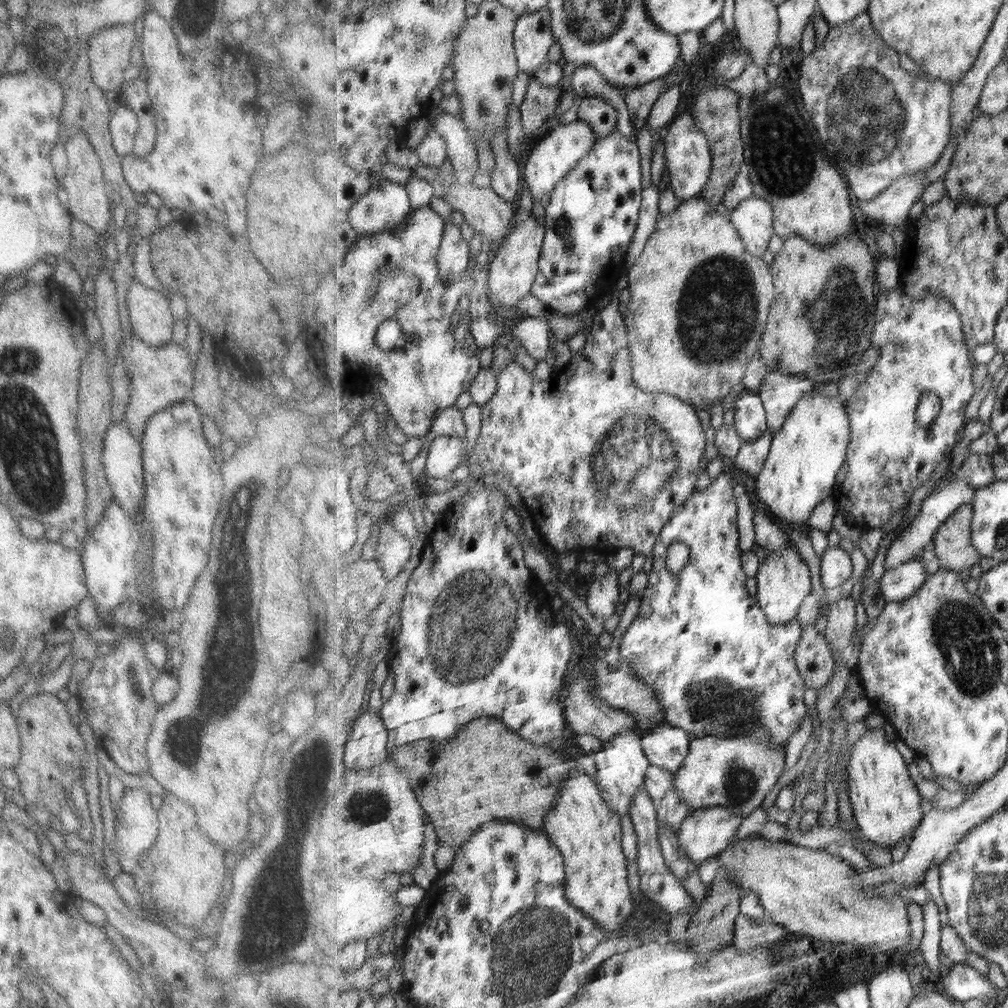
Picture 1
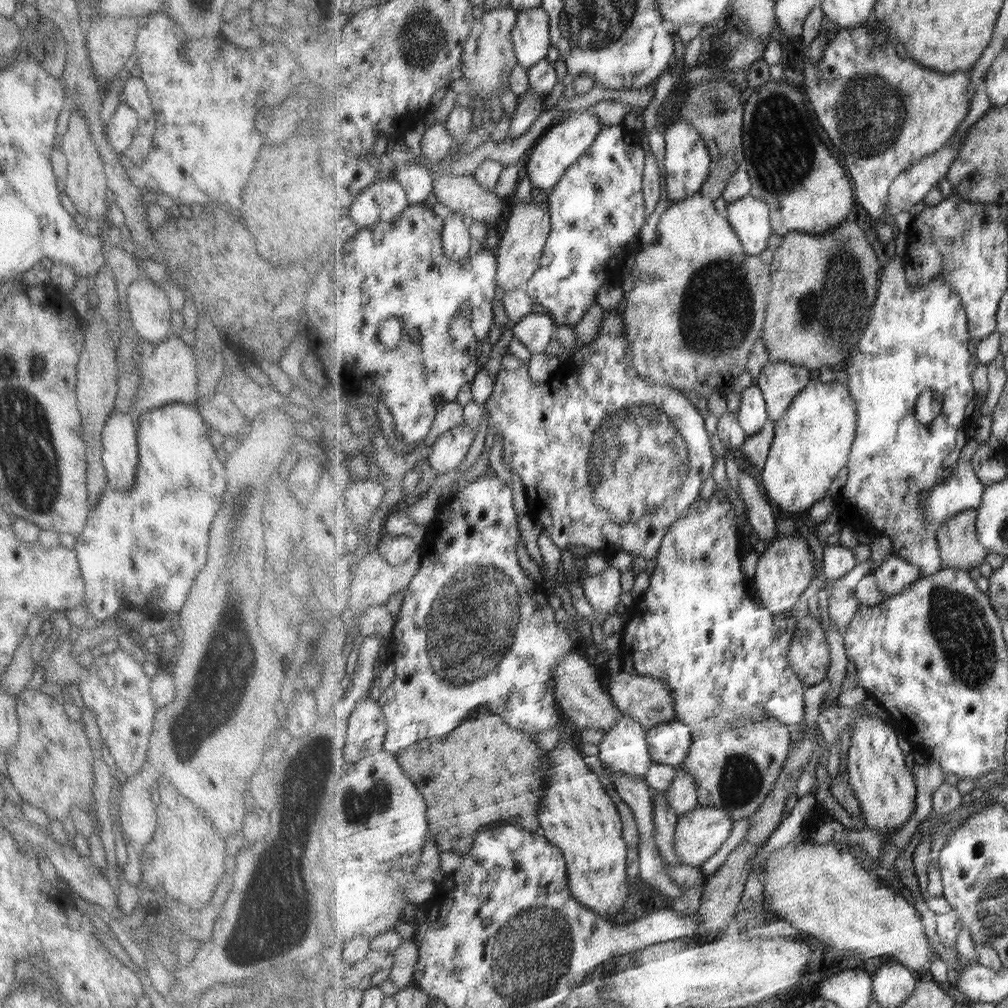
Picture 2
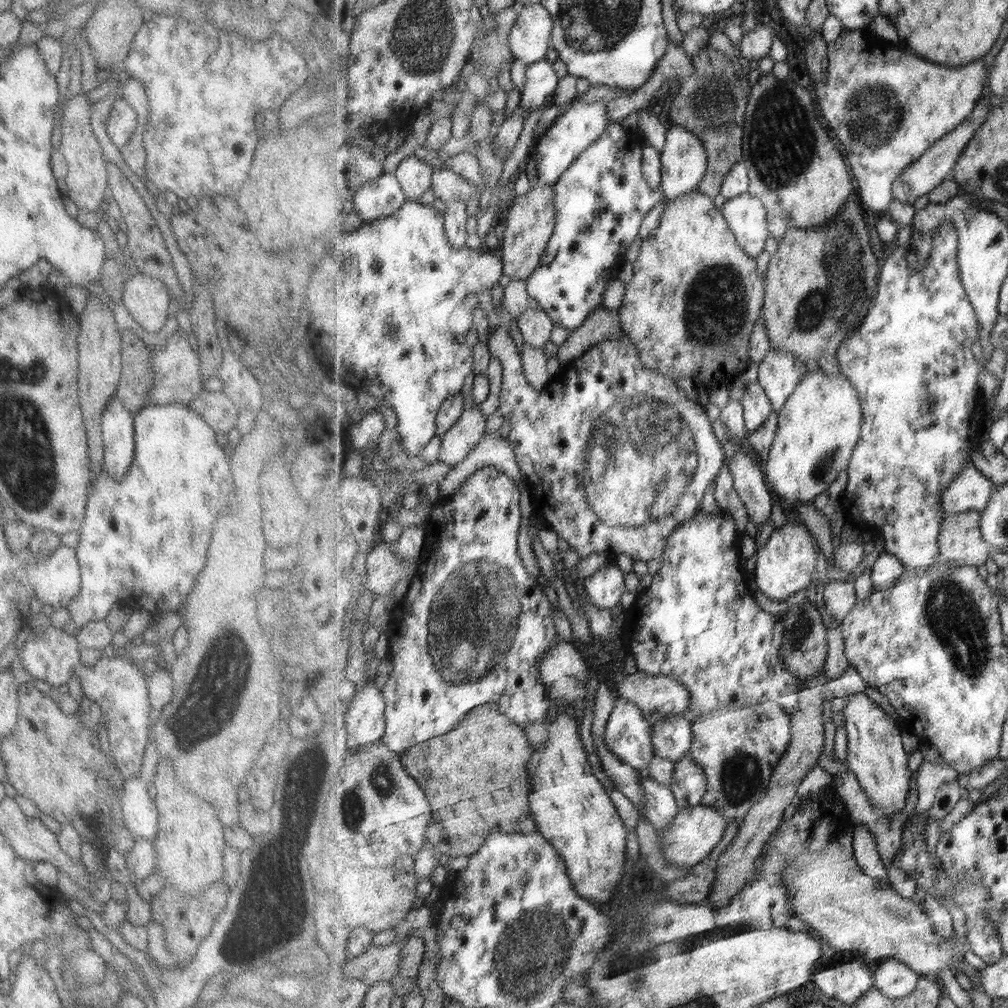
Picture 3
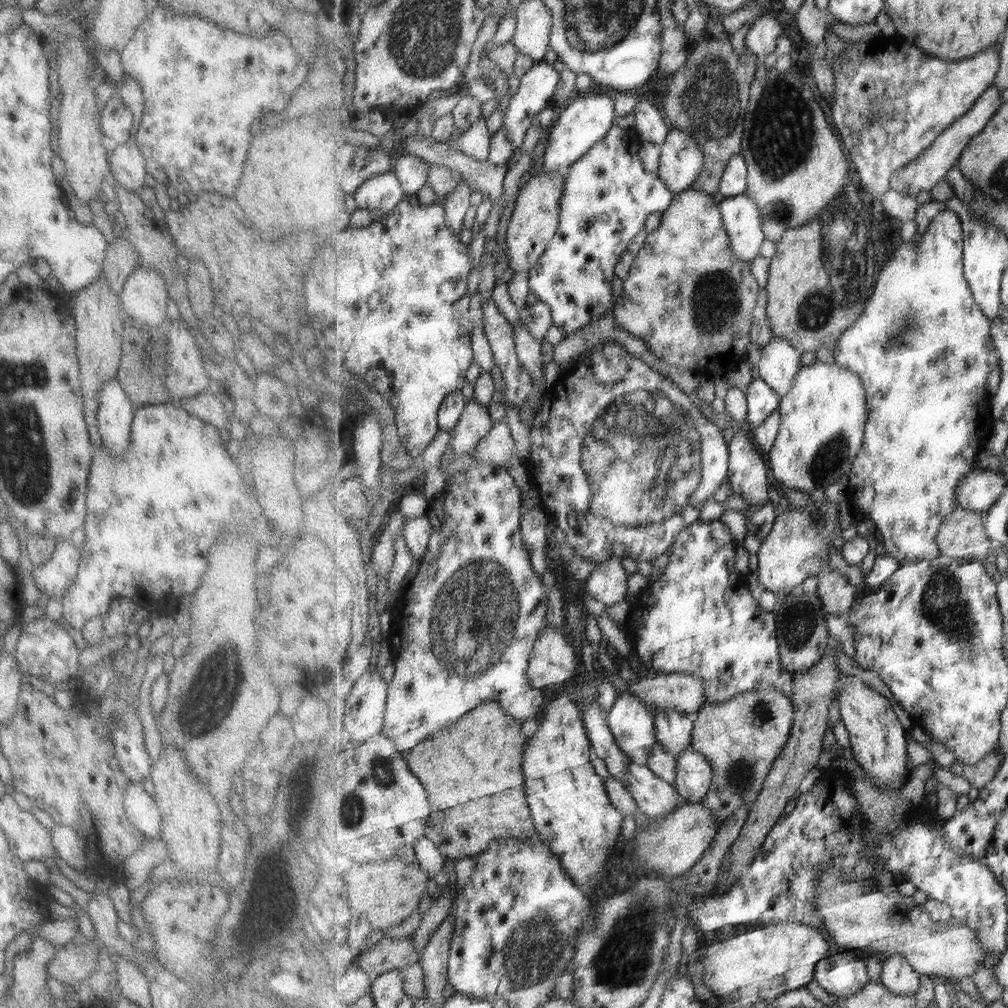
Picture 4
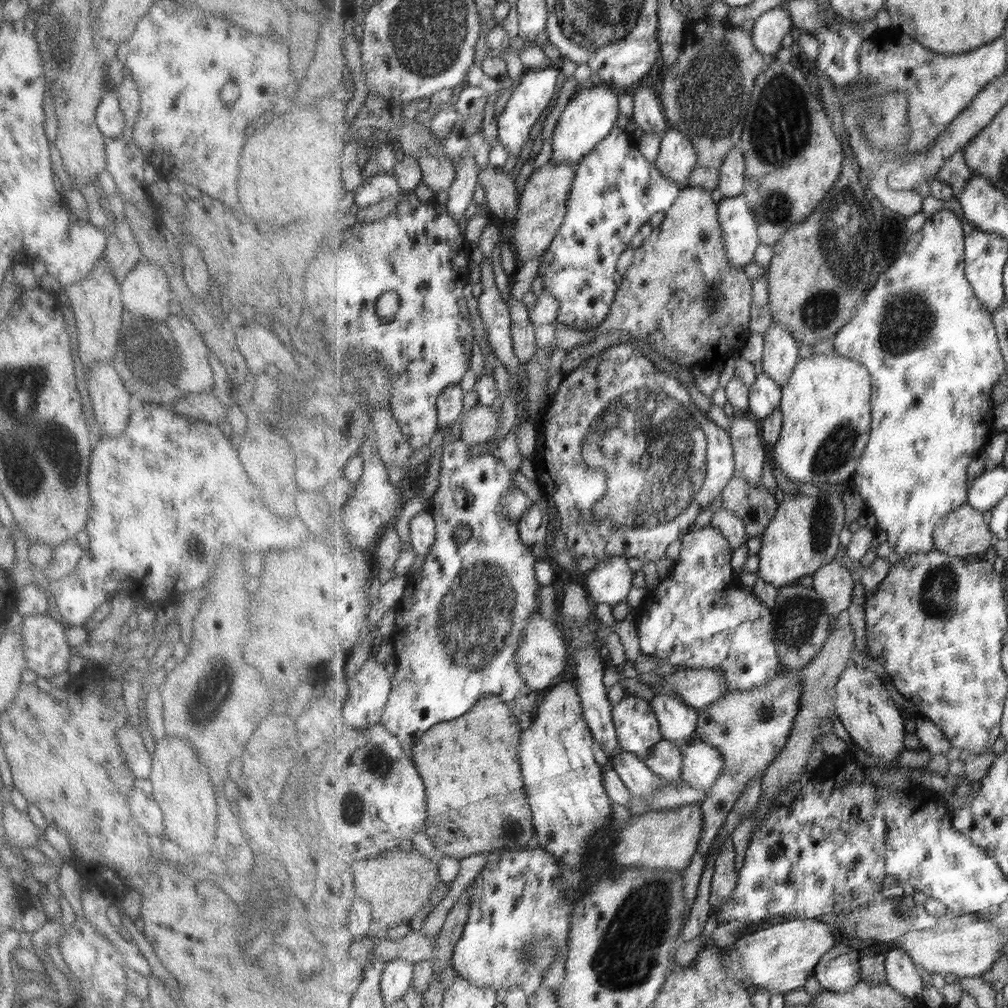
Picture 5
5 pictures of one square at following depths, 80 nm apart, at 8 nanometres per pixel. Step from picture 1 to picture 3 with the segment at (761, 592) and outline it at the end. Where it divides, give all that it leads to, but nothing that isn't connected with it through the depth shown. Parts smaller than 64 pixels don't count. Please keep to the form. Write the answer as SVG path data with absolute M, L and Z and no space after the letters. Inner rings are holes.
M787 522L776 529L767 545L756 555L755 581L759 590L770 600L791 603L793 594L801 592L811 584L815 577L817 564L817 542L807 526L802 523Z

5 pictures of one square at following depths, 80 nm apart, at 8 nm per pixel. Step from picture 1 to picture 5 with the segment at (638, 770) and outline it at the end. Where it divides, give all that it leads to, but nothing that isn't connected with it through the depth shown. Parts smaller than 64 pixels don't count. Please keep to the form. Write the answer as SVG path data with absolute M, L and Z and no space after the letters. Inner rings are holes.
M630 696L621 699L613 709L620 748L636 753L643 761L649 758L651 749L663 740L660 721L652 703Z

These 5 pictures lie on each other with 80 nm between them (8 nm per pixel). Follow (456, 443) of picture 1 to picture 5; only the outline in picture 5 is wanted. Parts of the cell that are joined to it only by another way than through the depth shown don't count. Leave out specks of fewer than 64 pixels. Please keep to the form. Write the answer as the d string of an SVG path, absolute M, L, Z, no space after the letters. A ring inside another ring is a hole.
M476 403L462 419L461 438L471 447L481 442L486 443L495 438L497 432L501 430L501 418L503 418L502 412L498 414L490 407Z

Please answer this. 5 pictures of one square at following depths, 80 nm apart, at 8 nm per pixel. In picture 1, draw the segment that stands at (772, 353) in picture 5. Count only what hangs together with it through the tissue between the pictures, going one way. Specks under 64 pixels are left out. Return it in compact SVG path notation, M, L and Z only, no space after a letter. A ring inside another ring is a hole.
M779 370L765 375L758 395L764 402L768 430L773 436L783 428L801 399L810 396L816 389L817 386L803 375L785 374Z

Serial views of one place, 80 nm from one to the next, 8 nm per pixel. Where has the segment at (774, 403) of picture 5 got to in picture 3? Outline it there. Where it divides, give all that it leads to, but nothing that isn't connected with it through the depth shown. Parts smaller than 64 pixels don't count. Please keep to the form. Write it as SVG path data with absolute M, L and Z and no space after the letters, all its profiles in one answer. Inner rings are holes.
M760 382L746 386L742 404L745 407L746 428L749 432L763 427L767 418L774 412L773 405Z

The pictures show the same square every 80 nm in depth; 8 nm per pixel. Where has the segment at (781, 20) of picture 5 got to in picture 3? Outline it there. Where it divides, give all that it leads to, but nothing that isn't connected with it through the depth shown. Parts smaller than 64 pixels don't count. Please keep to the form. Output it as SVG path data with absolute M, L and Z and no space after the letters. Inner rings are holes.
M768 19L758 22L755 29L746 33L738 42L737 48L740 49L740 54L749 62L767 57L767 54L771 52L773 38L777 36L774 30L775 25Z

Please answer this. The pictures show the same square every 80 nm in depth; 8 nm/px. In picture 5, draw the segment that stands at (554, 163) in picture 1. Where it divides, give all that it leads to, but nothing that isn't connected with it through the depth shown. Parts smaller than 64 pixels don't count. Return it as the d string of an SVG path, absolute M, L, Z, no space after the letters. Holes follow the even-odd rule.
M592 81L587 86L578 89L576 97L569 100L553 130L551 161L577 164L583 161L601 141L604 141L617 126L620 94L621 92L616 88L598 81Z

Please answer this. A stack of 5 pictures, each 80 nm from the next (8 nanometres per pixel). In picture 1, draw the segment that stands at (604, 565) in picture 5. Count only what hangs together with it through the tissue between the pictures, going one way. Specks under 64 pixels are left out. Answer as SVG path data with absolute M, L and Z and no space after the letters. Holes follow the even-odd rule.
M609 570L606 575L595 576L585 598L594 618L605 620L615 614L621 598L619 588L619 571Z

